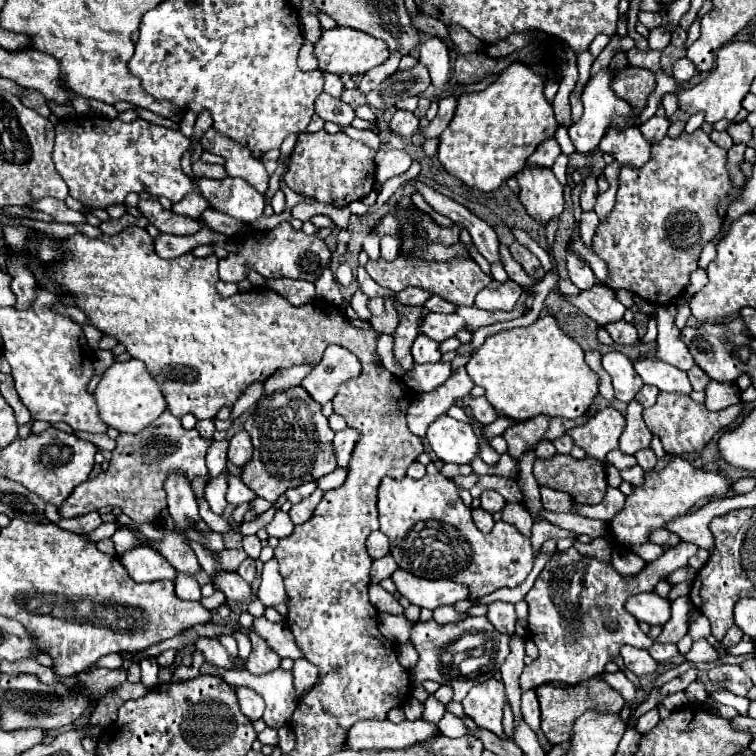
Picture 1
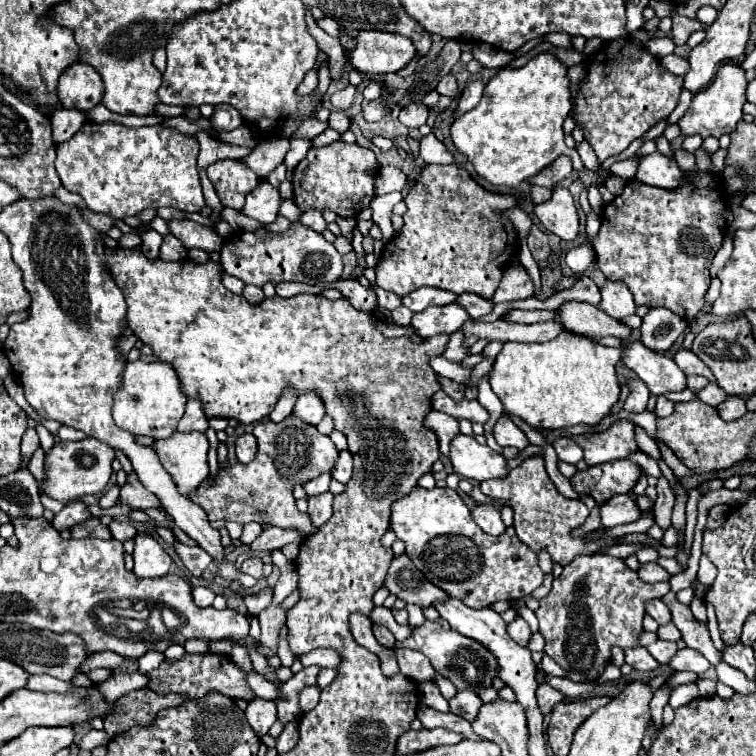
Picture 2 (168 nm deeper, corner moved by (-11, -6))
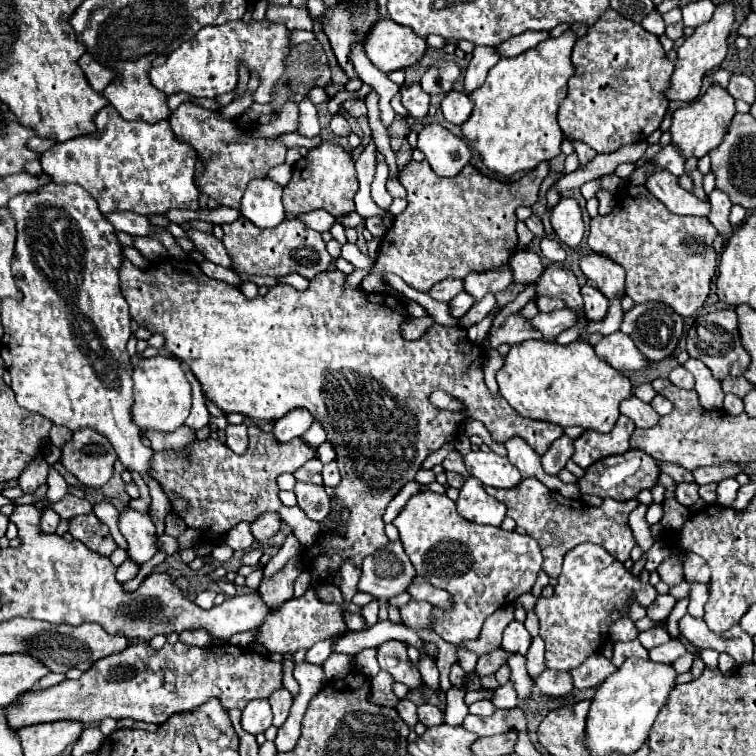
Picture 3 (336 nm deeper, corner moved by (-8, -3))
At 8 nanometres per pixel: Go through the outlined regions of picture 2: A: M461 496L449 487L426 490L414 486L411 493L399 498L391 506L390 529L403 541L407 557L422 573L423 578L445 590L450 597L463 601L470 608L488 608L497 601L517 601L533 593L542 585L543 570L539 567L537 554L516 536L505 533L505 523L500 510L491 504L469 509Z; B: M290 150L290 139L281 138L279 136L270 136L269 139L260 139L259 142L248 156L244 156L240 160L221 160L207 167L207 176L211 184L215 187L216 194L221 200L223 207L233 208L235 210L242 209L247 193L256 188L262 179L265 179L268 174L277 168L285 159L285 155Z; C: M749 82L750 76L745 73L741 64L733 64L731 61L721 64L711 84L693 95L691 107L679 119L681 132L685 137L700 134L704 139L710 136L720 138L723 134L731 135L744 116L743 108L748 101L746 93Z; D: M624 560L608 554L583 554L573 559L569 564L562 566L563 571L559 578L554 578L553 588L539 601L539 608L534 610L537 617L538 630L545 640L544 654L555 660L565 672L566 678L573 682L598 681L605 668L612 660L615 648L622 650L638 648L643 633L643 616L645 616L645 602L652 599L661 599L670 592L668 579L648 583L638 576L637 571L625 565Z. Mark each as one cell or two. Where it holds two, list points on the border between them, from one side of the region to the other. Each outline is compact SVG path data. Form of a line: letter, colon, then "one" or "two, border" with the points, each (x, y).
A: two, border (470, 510), (470, 516), (484, 531), (492, 535), (504, 533)
B: two, border (239, 161), (249, 167), (261, 179)
C: one
D: one

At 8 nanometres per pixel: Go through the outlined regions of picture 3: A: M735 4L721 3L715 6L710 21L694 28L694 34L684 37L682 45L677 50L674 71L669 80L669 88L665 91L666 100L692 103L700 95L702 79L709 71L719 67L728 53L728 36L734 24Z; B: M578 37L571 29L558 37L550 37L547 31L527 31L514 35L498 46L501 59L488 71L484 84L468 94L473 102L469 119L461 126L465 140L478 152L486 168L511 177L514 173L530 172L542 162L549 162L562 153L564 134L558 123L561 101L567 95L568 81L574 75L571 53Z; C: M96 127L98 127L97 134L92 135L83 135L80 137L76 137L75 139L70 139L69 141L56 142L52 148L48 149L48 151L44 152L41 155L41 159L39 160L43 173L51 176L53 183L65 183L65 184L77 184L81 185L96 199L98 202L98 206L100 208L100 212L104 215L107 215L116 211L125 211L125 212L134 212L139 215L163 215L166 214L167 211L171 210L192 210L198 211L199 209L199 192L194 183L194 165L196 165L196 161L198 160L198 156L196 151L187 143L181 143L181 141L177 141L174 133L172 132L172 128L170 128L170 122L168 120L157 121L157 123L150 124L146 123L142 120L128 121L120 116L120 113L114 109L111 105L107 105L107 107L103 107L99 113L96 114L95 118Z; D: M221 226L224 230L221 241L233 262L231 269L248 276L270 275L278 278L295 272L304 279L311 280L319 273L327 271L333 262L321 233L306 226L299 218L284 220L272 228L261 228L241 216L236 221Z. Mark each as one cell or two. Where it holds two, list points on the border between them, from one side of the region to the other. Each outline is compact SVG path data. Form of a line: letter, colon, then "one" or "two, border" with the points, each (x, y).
A: one
B: two, border (550, 37), (518, 54), (501, 58)
C: one
D: one

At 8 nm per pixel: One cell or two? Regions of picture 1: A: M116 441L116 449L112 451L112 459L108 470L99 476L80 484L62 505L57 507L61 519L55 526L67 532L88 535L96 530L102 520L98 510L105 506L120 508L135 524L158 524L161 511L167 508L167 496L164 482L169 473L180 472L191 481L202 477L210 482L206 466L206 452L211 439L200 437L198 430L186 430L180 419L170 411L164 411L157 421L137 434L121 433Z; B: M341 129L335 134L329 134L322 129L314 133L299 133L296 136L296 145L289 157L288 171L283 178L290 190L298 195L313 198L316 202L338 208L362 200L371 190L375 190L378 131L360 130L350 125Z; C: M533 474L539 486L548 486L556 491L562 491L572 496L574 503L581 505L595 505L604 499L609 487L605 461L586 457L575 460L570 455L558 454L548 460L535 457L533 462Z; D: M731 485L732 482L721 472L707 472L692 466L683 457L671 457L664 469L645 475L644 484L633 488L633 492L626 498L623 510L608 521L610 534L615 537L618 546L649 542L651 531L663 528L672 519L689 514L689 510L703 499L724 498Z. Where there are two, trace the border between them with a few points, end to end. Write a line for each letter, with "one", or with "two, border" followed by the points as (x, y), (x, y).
A: two, border (97, 511), (93, 510), (75, 517), (61, 519)
B: two, border (341, 131), (365, 143), (375, 151)
C: one
D: one

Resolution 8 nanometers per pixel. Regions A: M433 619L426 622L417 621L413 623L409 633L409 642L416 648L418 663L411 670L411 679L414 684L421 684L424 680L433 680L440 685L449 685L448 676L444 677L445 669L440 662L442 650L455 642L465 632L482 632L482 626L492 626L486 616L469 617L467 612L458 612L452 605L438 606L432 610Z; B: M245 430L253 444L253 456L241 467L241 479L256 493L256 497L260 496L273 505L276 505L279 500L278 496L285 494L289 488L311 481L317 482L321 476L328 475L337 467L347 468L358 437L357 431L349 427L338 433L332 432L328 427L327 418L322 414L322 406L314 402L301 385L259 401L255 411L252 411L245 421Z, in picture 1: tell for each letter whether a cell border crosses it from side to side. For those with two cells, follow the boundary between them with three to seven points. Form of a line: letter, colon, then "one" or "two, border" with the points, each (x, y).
A: two, border (469, 617), (447, 624), (441, 624), (432, 619)
B: two, border (335, 433), (331, 443), (337, 466)

